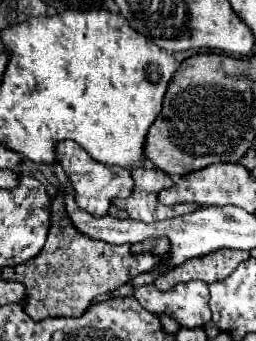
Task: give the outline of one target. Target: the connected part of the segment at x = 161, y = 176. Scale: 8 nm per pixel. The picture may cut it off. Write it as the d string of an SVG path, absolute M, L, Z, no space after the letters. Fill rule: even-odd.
M135 168L133 172L135 186L131 190L131 196L121 200L121 208L133 218L141 222L151 222L157 206L157 194L163 188L171 188L173 180L167 172L161 170L149 170L149 168Z

